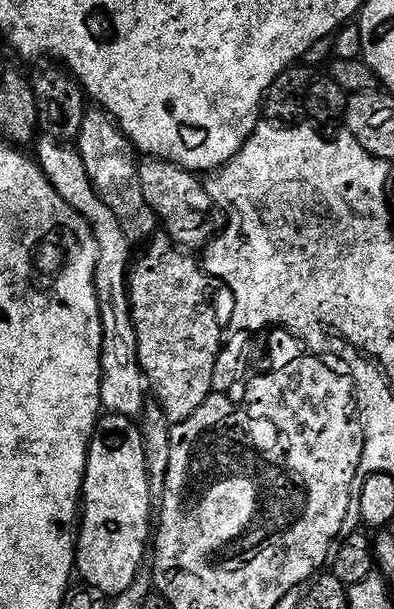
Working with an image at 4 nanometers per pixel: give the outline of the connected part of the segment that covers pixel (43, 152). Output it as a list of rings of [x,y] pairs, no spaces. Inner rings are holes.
[[[39,137],[36,142],[38,154],[36,161],[46,179],[56,188],[56,192],[69,204],[85,225],[89,226],[98,245],[98,259],[94,269],[94,287],[100,310],[100,328],[102,329],[102,383],[100,400],[106,414],[119,414],[125,418],[137,419],[148,401],[148,387],[142,376],[142,365],[138,362],[138,341],[136,328],[130,315],[130,292],[128,289],[128,271],[132,266],[130,258],[131,243],[122,232],[122,222],[96,196],[92,180],[88,180],[88,168],[80,160],[73,145],[57,138]]]

